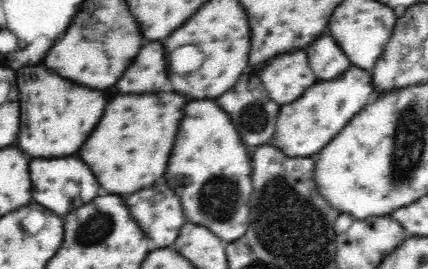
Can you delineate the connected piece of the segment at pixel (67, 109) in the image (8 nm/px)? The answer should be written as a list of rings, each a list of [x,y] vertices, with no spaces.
[[[40,66],[18,70],[16,84],[20,102],[16,146],[32,158],[62,158],[74,154],[90,136],[106,108],[106,96],[102,92],[66,82]]]

